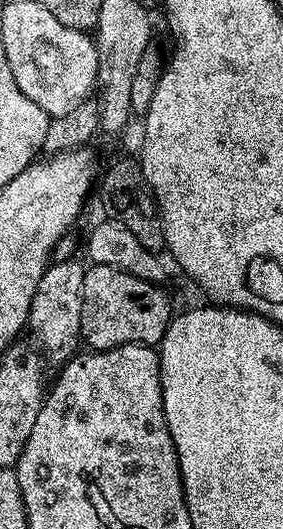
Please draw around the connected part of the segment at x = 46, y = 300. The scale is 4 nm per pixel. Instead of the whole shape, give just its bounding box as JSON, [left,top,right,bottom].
[29,258,85,365]

